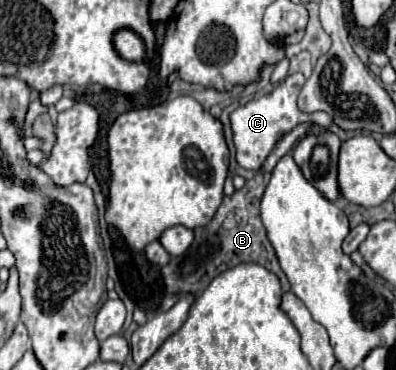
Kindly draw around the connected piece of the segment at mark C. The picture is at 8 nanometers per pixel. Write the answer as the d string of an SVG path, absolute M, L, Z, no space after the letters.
M301 72L287 76L281 84L277 84L273 88L273 92L255 98L251 102L247 102L245 106L239 106L233 114L231 114L231 128L233 128L233 142L235 142L235 158L237 164L245 170L259 170L263 166L263 162L267 160L267 156L271 154L271 150L275 148L275 144L287 134L291 132L297 124L303 122L313 122L319 124L321 128L329 128L333 124L331 116L327 116L325 112L315 112L315 114L305 114L297 108L297 96L301 86L305 84L305 76Z

